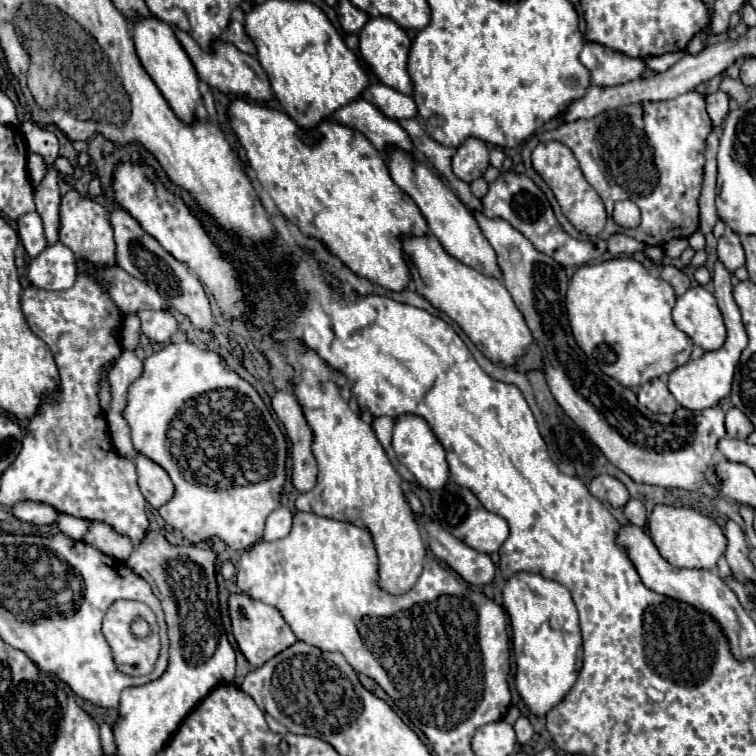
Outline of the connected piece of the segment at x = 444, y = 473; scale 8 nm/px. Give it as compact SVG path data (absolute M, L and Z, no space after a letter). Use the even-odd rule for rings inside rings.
M400 415L396 419L394 437L392 437L392 449L396 453L396 459L406 465L416 481L426 489L440 489L448 481L448 463L446 463L446 451L438 437L432 433L428 421L420 415Z

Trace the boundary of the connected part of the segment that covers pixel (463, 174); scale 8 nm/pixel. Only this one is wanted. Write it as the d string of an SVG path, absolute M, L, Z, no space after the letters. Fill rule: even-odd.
M468 137L458 149L456 155L452 159L452 169L454 175L466 183L472 183L474 179L480 179L486 169L488 169L488 149L486 143L476 139L476 137Z

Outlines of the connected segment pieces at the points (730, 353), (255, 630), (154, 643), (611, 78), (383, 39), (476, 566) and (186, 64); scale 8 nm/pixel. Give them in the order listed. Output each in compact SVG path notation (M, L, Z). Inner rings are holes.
M714 263L714 275L712 275L712 283L714 283L714 295L718 299L718 307L722 311L722 315L726 315L726 325L728 325L728 339L726 345L720 347L718 351L708 351L704 353L700 359L694 359L682 367L678 367L676 371L670 373L668 379L668 389L674 395L674 399L678 401L678 405L686 407L686 409L708 409L708 407L716 407L724 397L730 395L730 387L732 387L732 377L740 359L742 349L748 345L748 337L746 337L746 329L740 317L740 309L732 297L732 283L730 283L732 273L720 263Z
M246 593L230 595L230 603L228 605L230 605L230 619L232 619L232 631L234 631L236 643L238 643L240 651L244 653L244 657L254 667L264 665L274 655L278 655L280 651L288 649L290 645L294 645L298 641L296 635L292 633L292 629L282 619L282 615L280 615L280 611L276 607L266 605L262 601L254 601Z
M116 601L106 617L104 617L104 623L102 623L102 629L104 629L104 635L108 637L108 643L112 645L112 651L114 651L114 661L118 665L118 669L130 677L136 677L136 675L146 675L152 671L152 665L156 663L156 657L158 657L158 651L160 651L160 641L158 641L158 625L154 621L154 613L150 607L146 607L144 603L140 601ZM140 617L144 619L146 623L150 623L150 629L152 633L144 639L138 639L132 631L130 631L130 623Z
M586 43L580 53L580 61L590 71L590 81L600 87L612 87L640 79L646 69L642 59L626 57L598 43Z
M372 17L368 21L368 25L364 25L364 29L360 31L360 55L362 59L370 65L370 69L378 75L378 79L404 93L404 95L412 95L412 81L408 77L406 71L406 61L408 61L408 49L410 49L410 39L406 35L406 31L396 25L396 21L392 21L390 17Z
M428 517L418 521L428 533L428 545L432 553L438 559L444 559L464 581L468 581L470 585L486 585L494 579L496 567L490 555L474 551L462 541L456 541L456 537L452 537L450 533L444 533L444 529L440 529L440 525L430 521Z
M152 15L146 19L134 17L132 19L132 37L134 37L136 51L138 51L138 57L144 65L144 69L154 79L154 83L158 85L158 89L162 91L162 95L166 97L166 101L170 103L174 113L182 121L192 121L194 113L196 113L196 105L198 105L198 101L202 101L202 95L198 91L198 77L194 71L194 65L190 61L190 57L186 55L186 51L182 49L180 41L174 33L174 27Z

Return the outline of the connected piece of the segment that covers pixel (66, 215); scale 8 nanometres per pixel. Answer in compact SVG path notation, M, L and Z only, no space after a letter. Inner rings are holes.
M68 191L62 197L60 203L60 229L58 229L58 239L62 239L64 245L68 245L74 255L82 255L88 265L102 265L102 263L114 263L116 255L116 245L112 237L112 225L108 221L108 213L102 205L98 205L92 199L80 197L78 191Z

